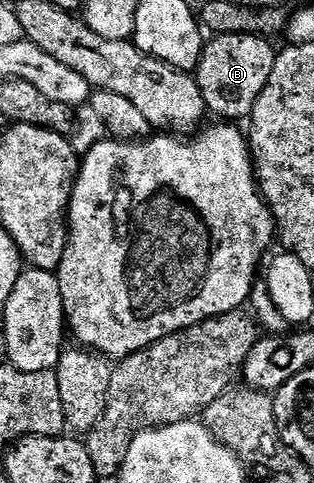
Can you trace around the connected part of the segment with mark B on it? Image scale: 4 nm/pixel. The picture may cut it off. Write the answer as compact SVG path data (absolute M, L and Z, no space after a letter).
M216 35L205 44L194 76L202 91L205 110L216 116L213 118L228 123L251 118L254 103L258 103L262 87L266 87L270 71L274 71L278 49L272 45L275 44L269 38L256 35Z

